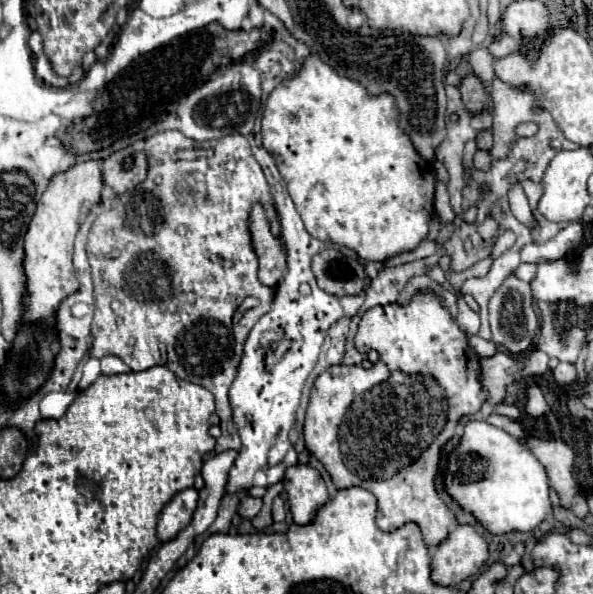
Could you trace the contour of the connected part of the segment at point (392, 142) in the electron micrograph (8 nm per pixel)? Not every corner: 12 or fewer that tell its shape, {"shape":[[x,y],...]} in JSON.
{"shape":[[311,54],[263,146],[311,236],[383,262],[433,214],[393,96]]}

